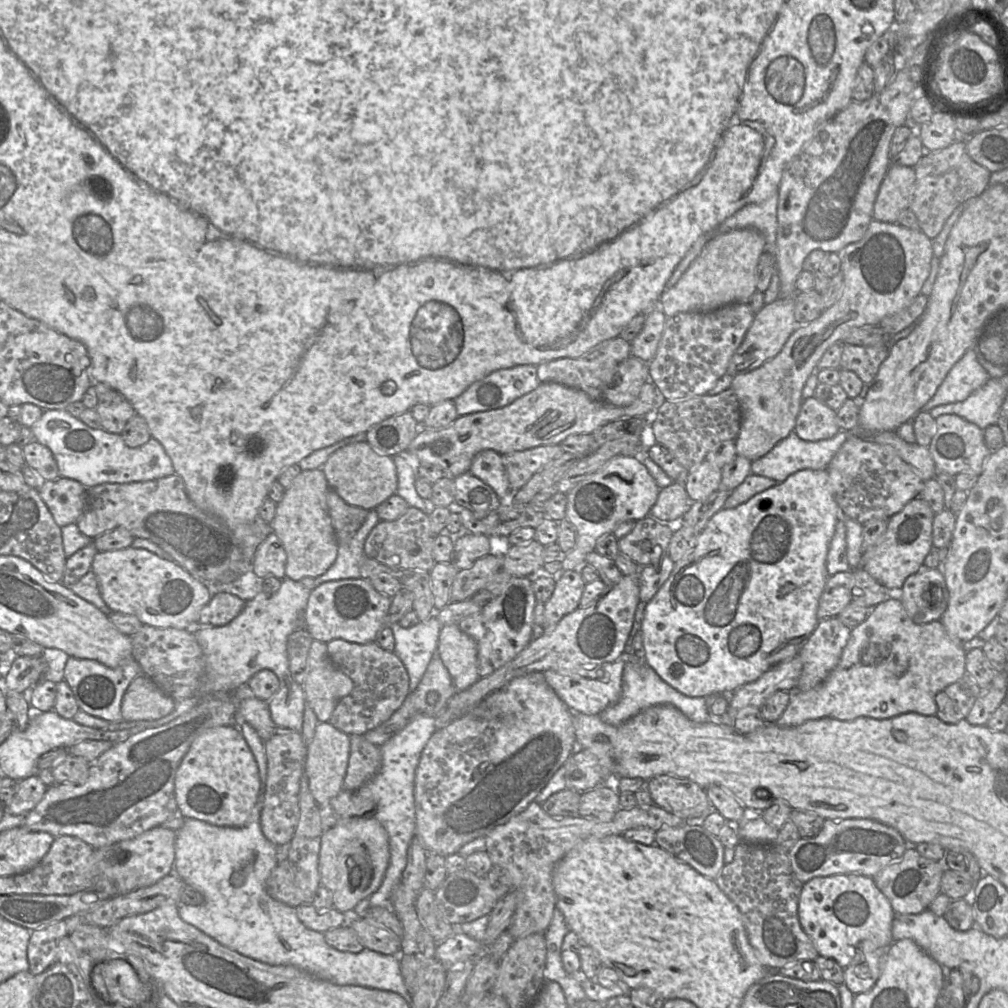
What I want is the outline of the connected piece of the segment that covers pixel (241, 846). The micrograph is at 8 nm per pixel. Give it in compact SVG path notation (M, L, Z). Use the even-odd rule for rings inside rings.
M263 781L256 805L249 821L241 827L217 826L203 820L185 818L183 826L176 831L174 872L204 897L202 905L179 904L178 913L186 923L196 927L220 944L254 960L269 965L291 965L302 971L340 986L353 985L390 991L402 996L410 1005L412 995L408 992L397 955L383 955L364 948L360 953L338 951L329 946L324 934L304 926L298 919L296 908L273 899L266 890L266 881L279 864L277 845L263 834L260 811L264 802Z

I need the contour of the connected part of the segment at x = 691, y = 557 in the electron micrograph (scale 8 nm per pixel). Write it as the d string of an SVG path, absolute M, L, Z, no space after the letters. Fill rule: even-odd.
M804 469L790 475L785 481L753 496L747 502L714 514L700 532L694 549L674 568L655 596L646 604L642 622L644 660L670 686L689 697L706 697L711 694L734 692L741 686L757 680L772 666L795 657L819 623L819 599L829 574L826 559L836 524L844 514L831 492L828 471Z

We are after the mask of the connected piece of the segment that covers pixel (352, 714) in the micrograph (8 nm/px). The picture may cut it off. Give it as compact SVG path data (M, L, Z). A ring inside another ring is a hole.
M343 639L331 640L327 649L333 664L354 684L353 690L337 702L329 720L333 726L348 735L364 735L401 707L409 694L409 675L393 651L381 648L376 642L358 644Z

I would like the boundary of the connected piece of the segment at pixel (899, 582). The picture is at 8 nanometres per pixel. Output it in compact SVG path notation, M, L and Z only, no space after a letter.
M917 497L908 502L889 519L886 532L878 542L863 553L860 567L888 590L902 589L907 577L925 568L924 560L933 548L934 516L933 510L922 498Z

